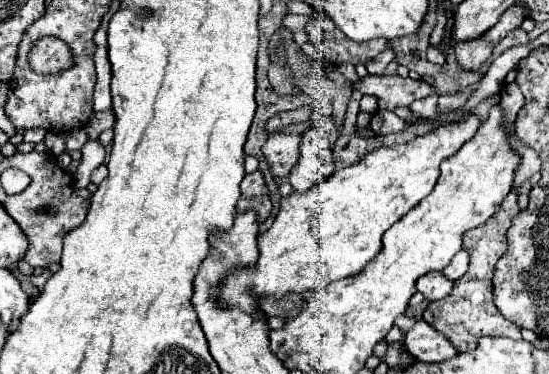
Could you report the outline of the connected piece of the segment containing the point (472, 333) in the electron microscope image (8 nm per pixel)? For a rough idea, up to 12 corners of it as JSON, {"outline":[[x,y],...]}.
{"outline":[[517,193],[463,235],[469,271],[423,319],[457,351],[521,339],[493,303],[493,273],[519,215]]}

